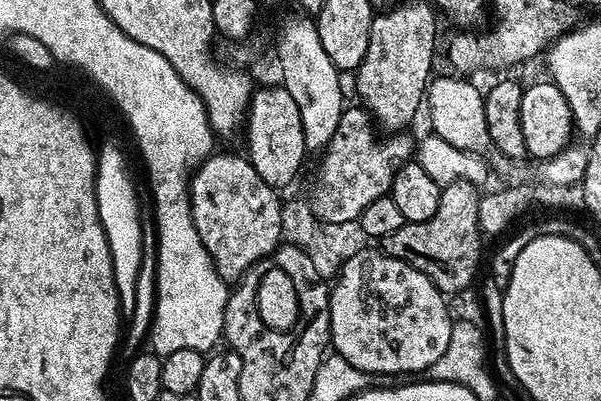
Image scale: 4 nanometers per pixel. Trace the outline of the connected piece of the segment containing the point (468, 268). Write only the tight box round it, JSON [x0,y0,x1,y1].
[381,181,484,295]

